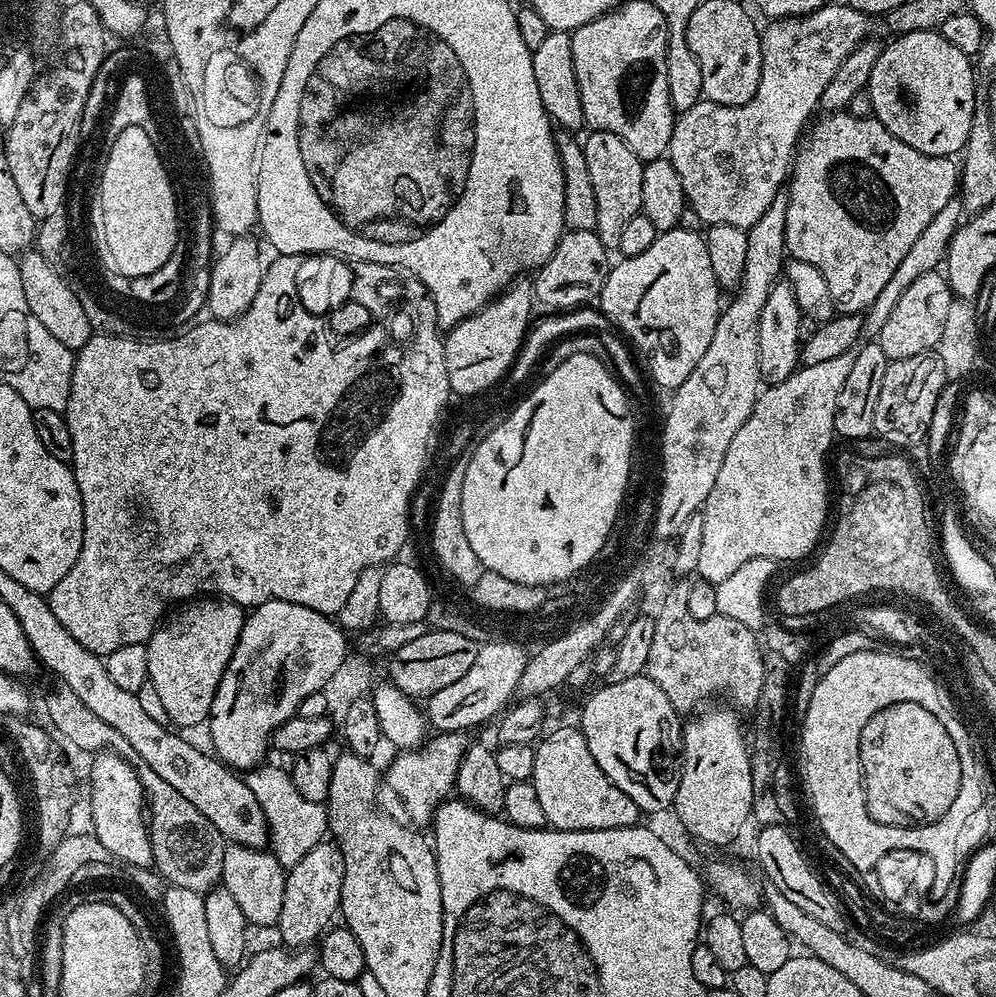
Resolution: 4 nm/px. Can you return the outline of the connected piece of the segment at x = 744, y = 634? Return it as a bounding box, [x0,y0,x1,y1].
[646,582,763,714]

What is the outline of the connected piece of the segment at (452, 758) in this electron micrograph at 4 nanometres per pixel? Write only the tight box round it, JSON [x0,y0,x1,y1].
[386,732,470,825]

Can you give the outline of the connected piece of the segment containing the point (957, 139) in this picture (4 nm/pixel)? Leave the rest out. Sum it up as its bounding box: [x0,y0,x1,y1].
[867,30,978,158]

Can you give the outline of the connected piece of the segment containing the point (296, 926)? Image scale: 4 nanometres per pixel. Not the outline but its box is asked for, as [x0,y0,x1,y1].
[278,842,344,949]

